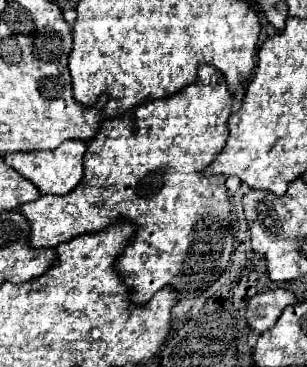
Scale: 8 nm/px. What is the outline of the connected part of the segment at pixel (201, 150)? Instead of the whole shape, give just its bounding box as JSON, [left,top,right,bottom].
[20,65,234,303]

